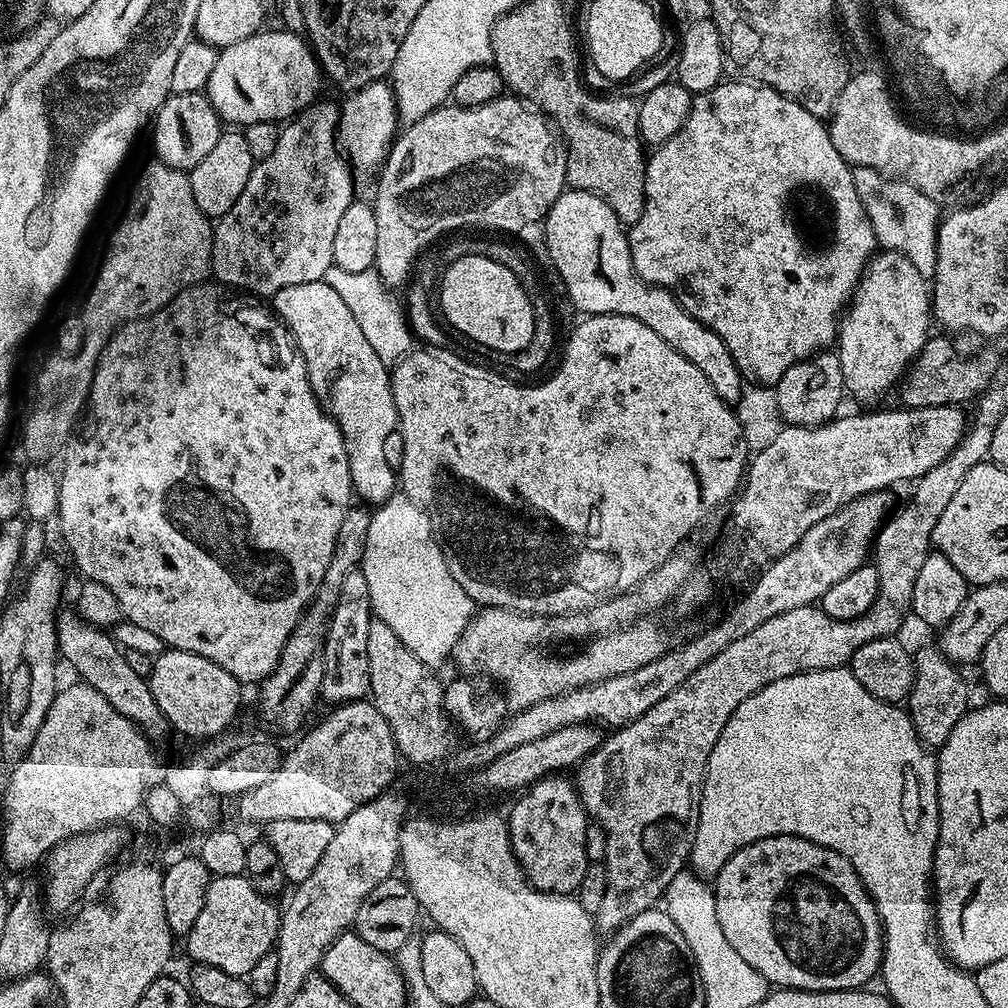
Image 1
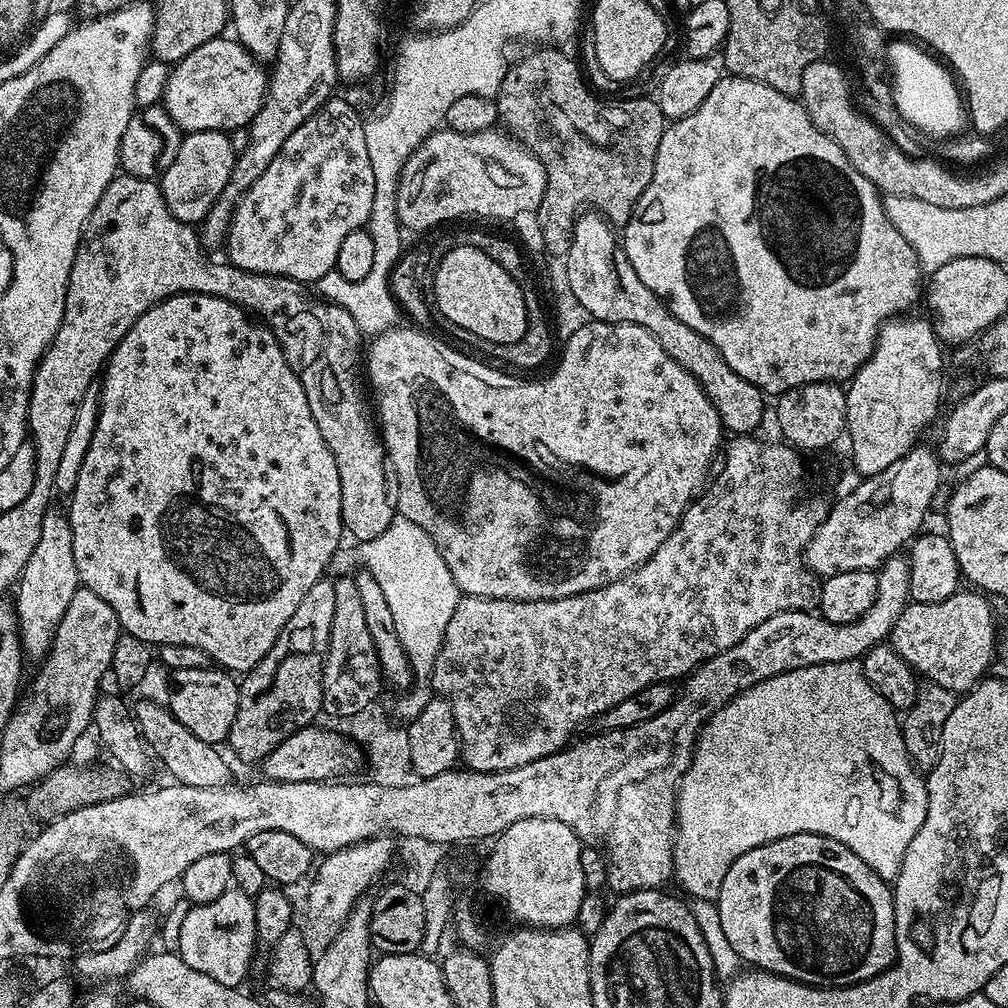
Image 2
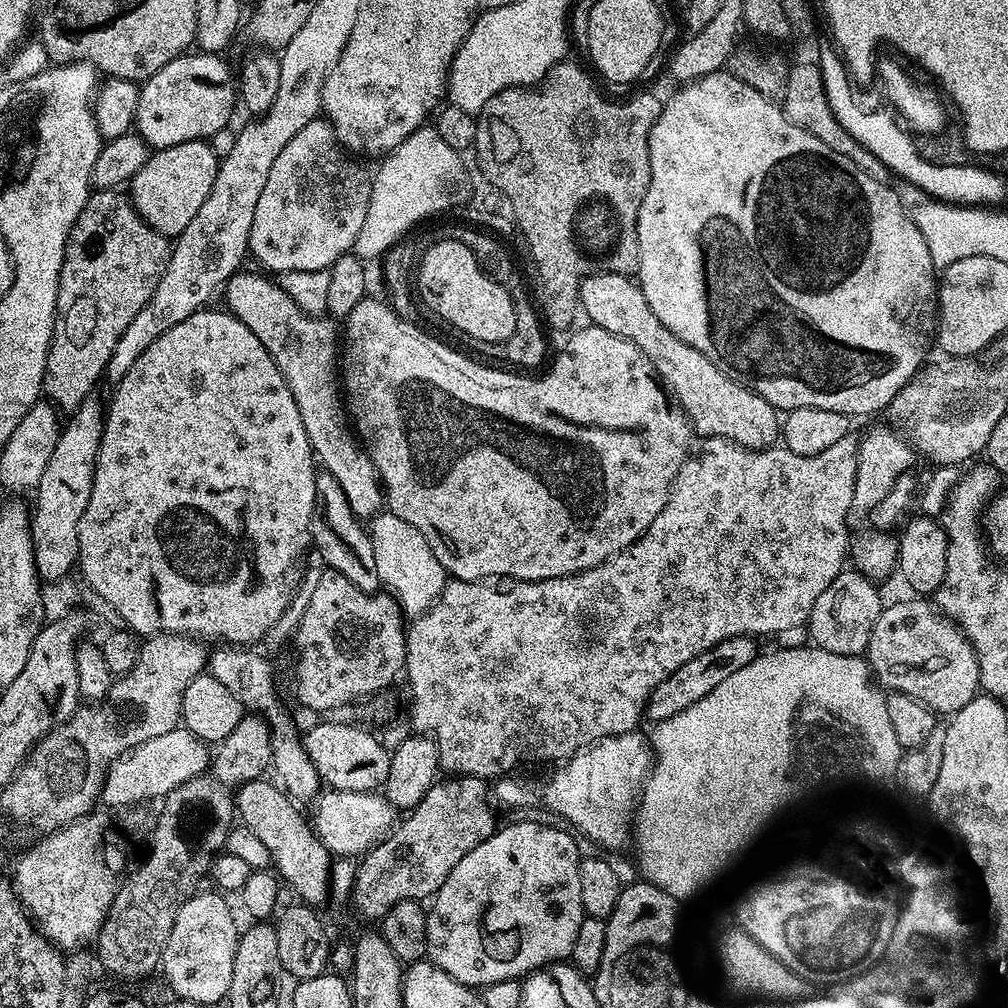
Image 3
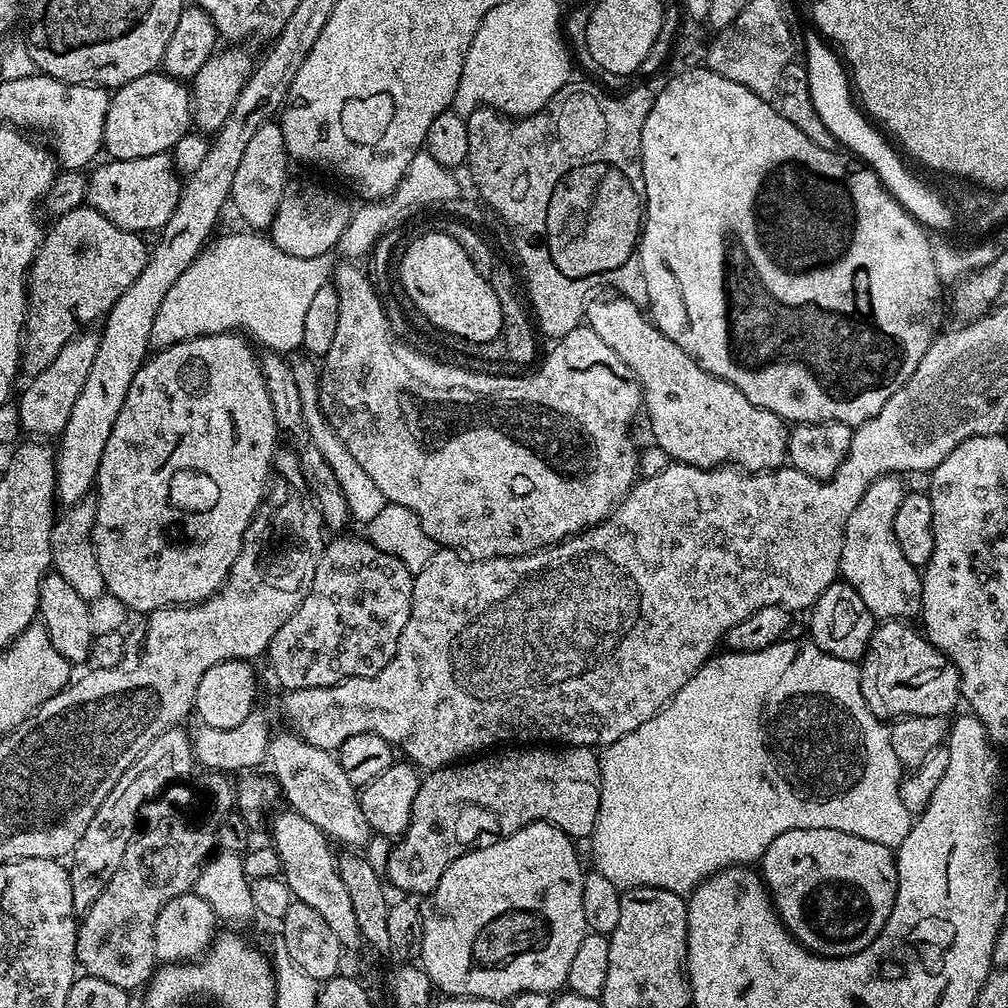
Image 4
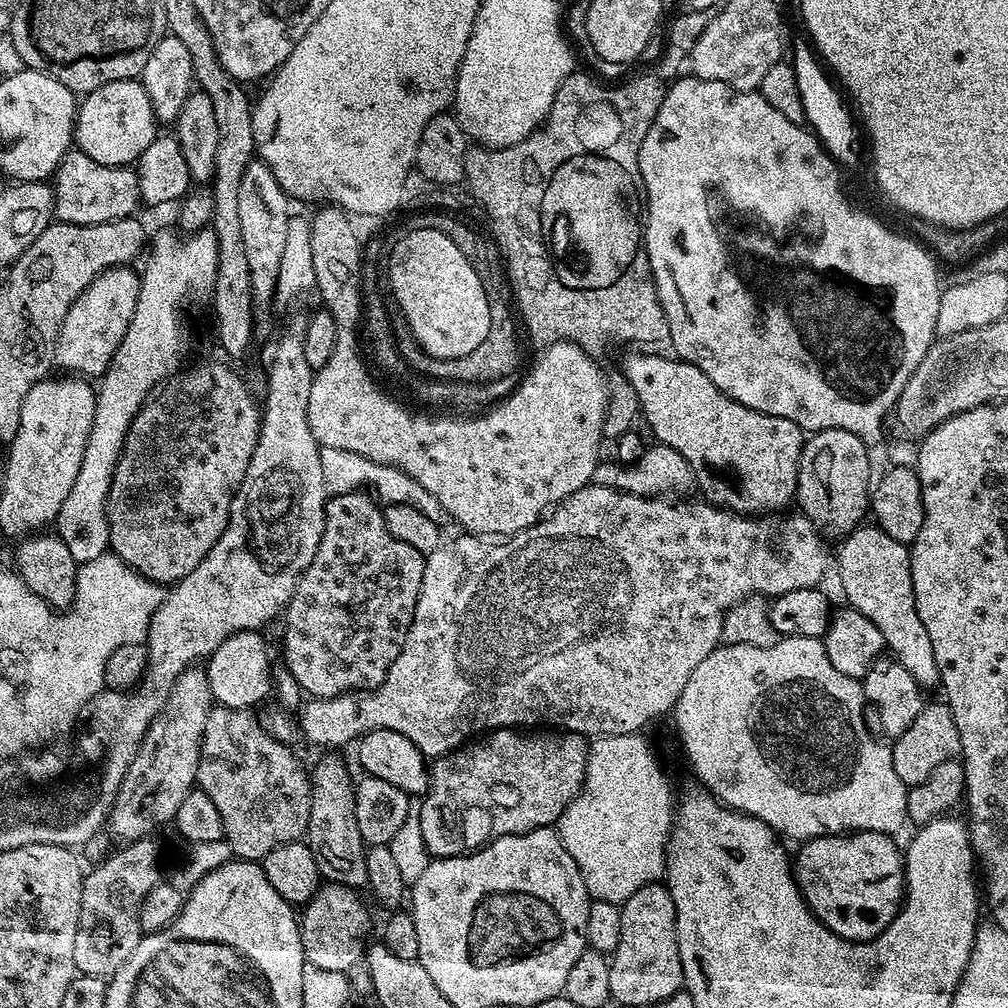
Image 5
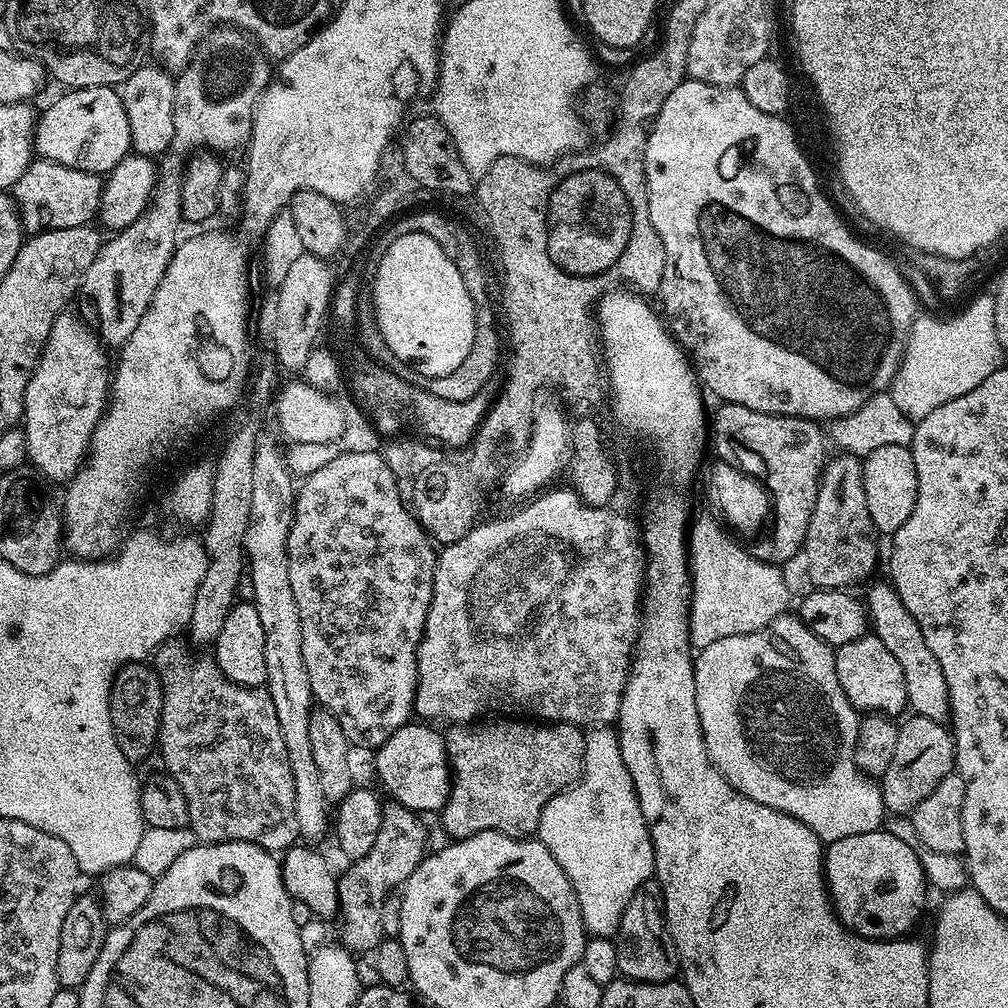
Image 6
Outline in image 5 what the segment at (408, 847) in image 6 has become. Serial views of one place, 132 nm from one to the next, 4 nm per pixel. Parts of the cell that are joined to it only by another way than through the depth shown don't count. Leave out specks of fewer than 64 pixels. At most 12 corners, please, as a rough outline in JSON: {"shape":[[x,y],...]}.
{"shape":[[325,883],[299,913],[304,959],[345,974],[365,959],[368,908]]}

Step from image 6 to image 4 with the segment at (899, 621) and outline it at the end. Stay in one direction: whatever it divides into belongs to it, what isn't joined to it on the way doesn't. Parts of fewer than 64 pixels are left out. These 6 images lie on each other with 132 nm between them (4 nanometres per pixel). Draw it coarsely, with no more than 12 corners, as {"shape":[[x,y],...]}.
{"shape":[[875,480],[846,518],[840,576],[877,621],[912,622],[922,576],[894,538],[906,494]]}

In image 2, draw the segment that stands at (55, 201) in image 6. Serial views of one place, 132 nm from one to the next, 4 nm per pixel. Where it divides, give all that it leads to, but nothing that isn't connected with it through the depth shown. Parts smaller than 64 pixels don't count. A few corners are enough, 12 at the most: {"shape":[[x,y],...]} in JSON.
{"shape":[[227,132],[187,133],[159,177],[170,214],[203,222],[238,155]]}

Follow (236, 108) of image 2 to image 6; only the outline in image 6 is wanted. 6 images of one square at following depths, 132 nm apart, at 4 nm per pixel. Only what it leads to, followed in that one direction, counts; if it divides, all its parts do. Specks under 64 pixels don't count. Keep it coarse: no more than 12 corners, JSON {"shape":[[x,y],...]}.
{"shape":[[115,87],[61,91],[36,121],[34,152],[107,174],[130,155]]}

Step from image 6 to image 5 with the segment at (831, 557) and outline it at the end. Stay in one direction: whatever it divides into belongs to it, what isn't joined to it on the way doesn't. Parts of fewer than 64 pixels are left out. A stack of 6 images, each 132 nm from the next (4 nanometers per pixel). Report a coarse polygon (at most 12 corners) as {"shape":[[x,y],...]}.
{"shape":[[850,430],[805,439],[795,499],[821,536],[865,523],[869,445]]}

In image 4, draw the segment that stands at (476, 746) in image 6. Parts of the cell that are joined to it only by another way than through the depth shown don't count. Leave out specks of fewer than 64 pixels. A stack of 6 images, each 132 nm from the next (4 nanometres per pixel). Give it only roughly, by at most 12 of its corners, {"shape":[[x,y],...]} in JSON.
{"shape":[[512,746],[431,769],[387,883],[438,886],[477,841],[598,828],[600,757]]}

